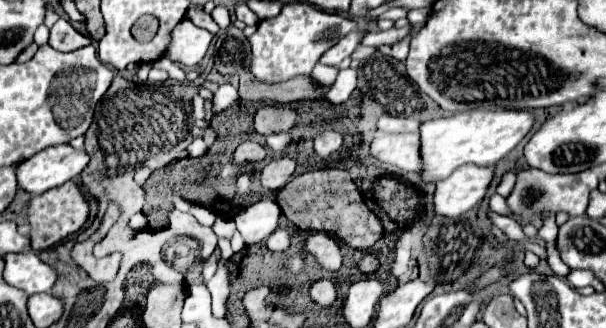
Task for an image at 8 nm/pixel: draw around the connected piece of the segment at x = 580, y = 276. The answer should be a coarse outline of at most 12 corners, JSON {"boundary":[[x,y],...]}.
{"boundary":[[574,269],[566,279],[574,287],[590,283],[588,271]]}

